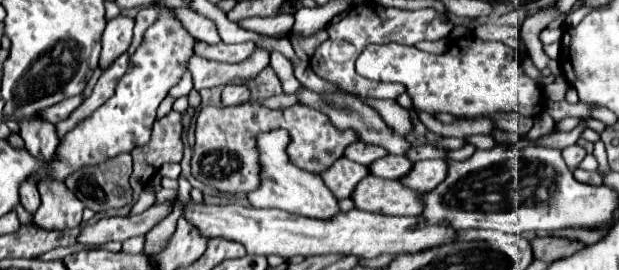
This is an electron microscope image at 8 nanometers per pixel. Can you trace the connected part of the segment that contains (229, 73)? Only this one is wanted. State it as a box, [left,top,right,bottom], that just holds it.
[190,45,270,89]

